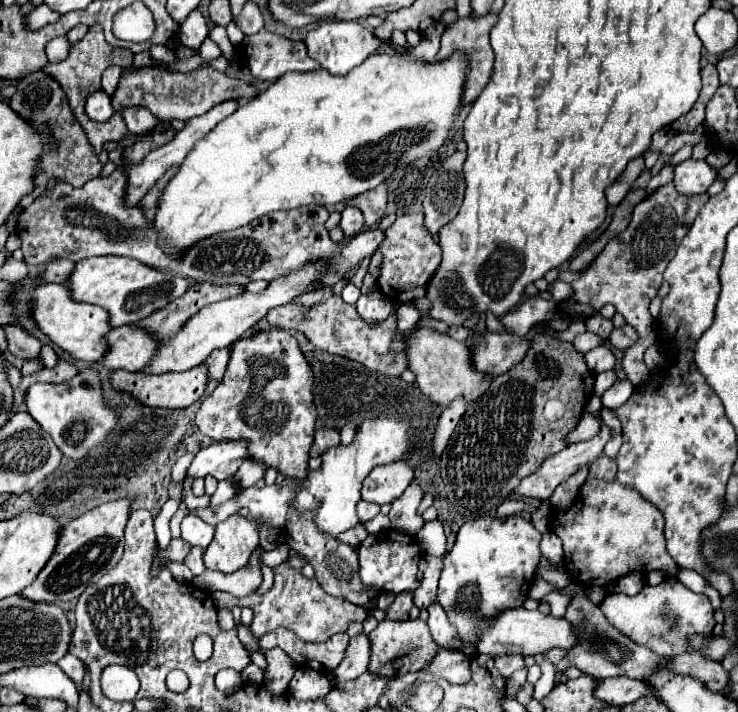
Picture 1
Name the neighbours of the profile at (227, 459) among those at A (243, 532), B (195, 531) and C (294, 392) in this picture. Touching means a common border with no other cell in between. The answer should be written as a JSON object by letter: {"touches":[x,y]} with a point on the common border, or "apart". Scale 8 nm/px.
{"A":"apart","B":"apart","C":{"touches":[234,440]}}

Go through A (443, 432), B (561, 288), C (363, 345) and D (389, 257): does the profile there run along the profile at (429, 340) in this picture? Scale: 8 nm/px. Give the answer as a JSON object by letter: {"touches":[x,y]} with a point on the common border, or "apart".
{"A":{"touches":[455,400]},"B":"apart","C":{"touches":[405,351]},"D":"apart"}

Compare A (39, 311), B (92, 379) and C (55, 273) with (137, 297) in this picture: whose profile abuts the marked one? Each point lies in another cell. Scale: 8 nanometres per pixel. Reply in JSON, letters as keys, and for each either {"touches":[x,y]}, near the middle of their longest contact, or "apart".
{"A":{"touches":[90,304]},"B":"apart","C":{"touches":[70,273]}}

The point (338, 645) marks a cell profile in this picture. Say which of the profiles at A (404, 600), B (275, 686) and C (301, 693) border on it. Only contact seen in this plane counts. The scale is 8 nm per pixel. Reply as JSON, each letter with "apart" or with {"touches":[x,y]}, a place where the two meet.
{"A":"apart","B":{"touches":[284,652]},"C":{"touches":[314,669]}}

